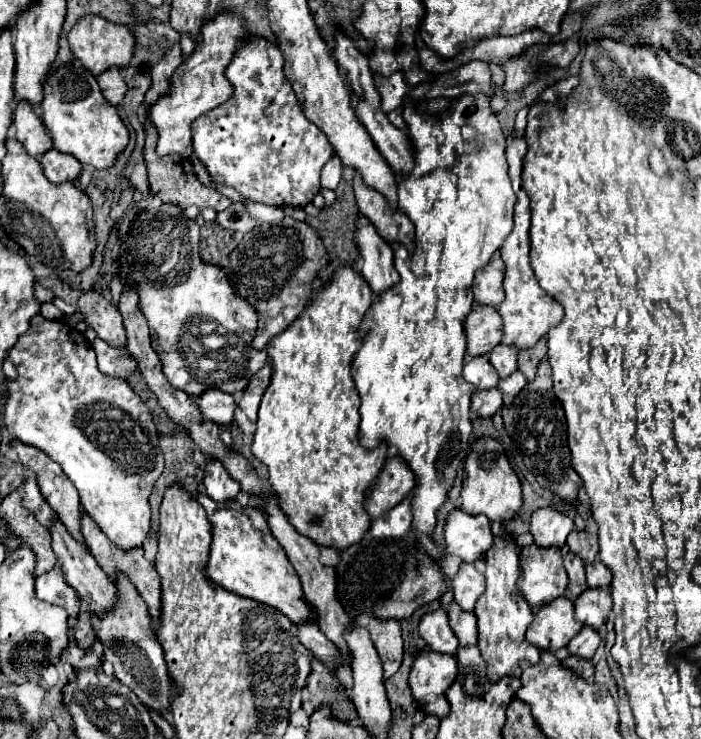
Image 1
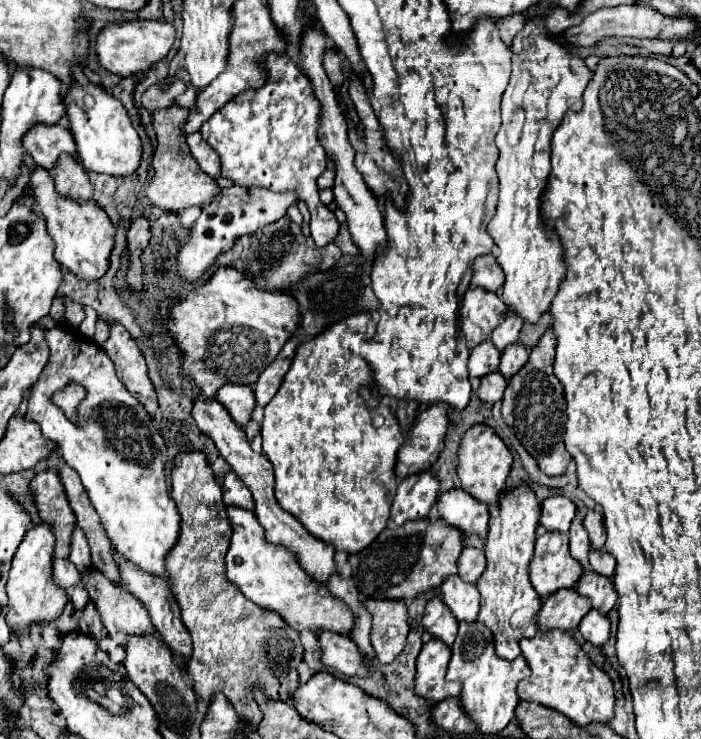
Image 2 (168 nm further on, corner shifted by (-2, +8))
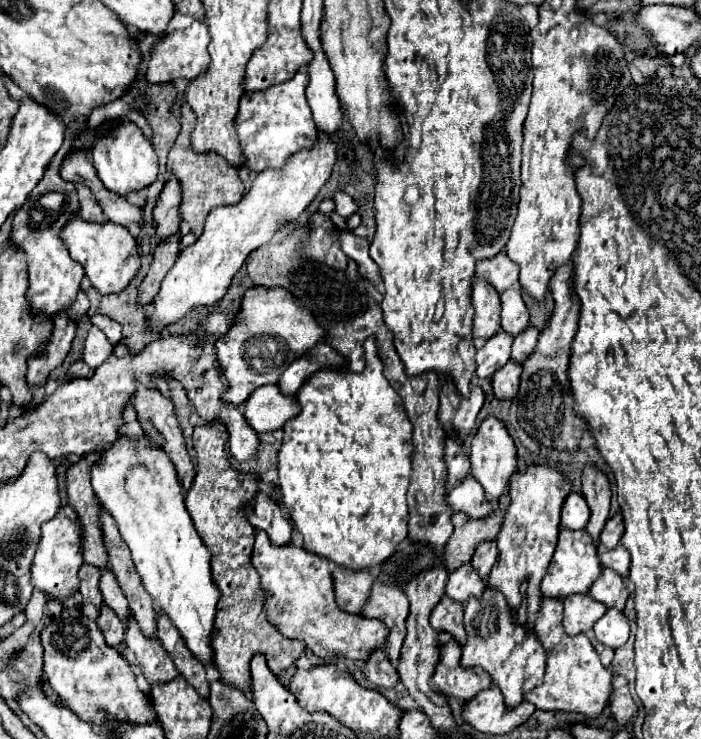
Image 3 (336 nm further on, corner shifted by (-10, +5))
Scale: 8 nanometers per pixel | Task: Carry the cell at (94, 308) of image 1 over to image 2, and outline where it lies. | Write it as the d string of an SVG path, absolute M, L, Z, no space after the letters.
M110 323L110 339L102 347L104 347L106 355L110 357L110 361L114 363L116 375L126 385L130 395L136 397L140 401L140 405L144 405L144 409L148 411L150 417L154 417L154 413L158 409L156 391L148 377L146 361L138 349L138 345L130 337L130 333L122 325Z

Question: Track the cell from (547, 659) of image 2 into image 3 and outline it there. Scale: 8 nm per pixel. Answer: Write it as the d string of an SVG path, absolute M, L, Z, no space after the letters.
M548 598L542 604L540 618L534 624L534 634L540 638L540 644L546 652L546 674L542 686L530 690L524 700L532 702L542 710L566 710L578 712L584 718L598 718L610 704L614 696L612 672L602 666L598 652L586 638L586 634L568 636L562 628L562 602L556 598Z

